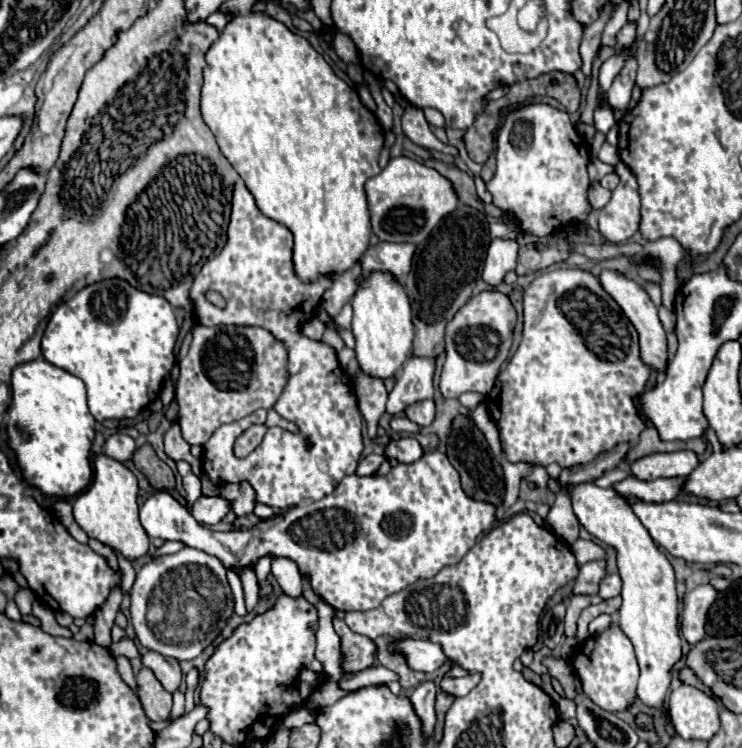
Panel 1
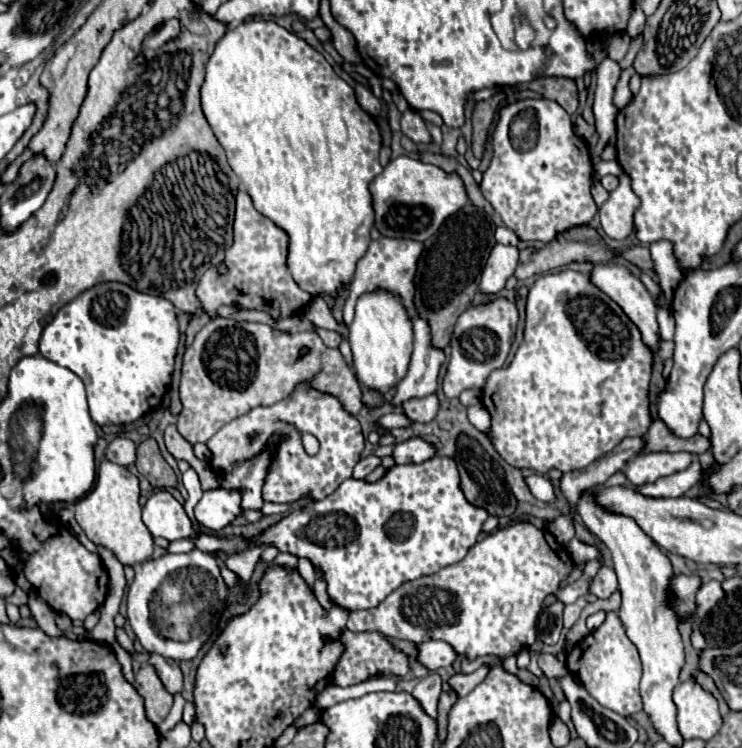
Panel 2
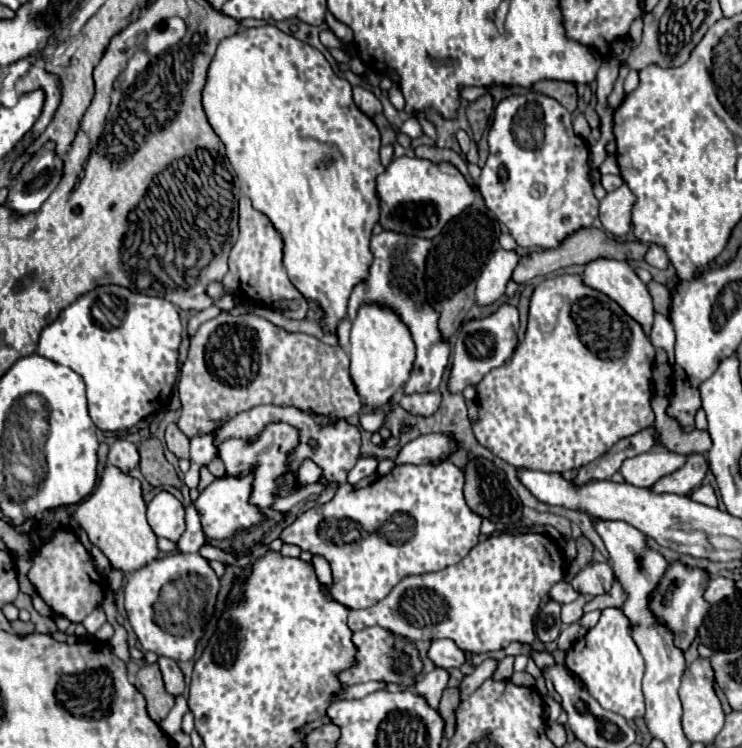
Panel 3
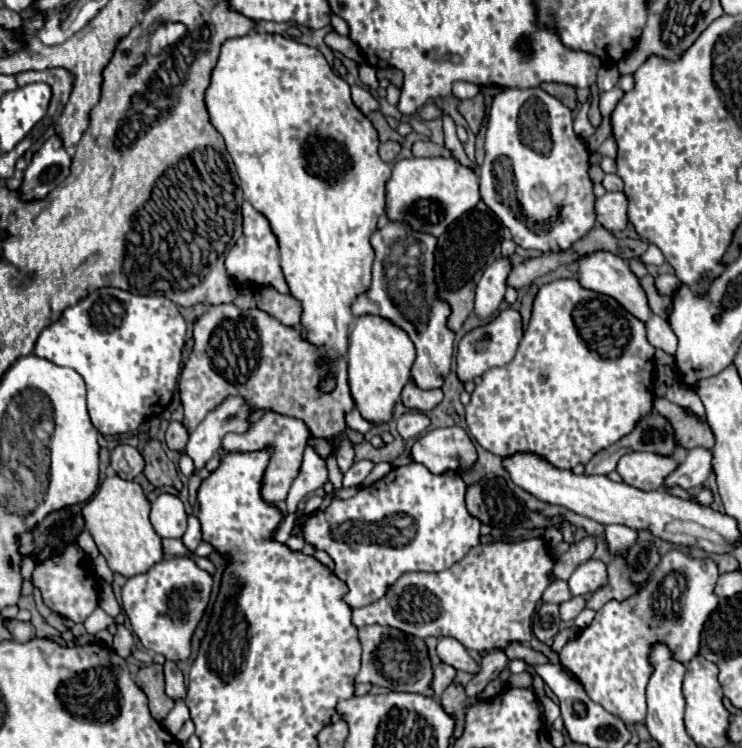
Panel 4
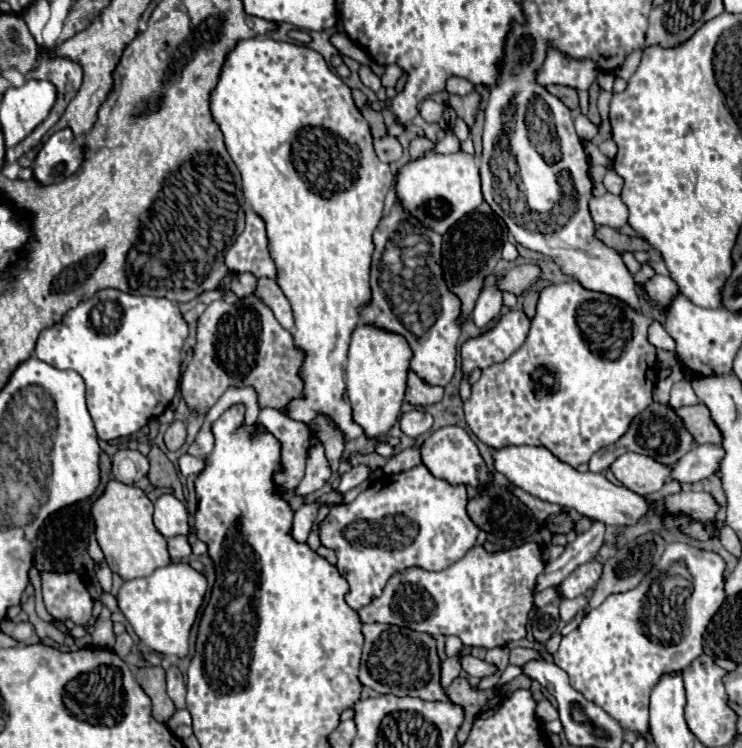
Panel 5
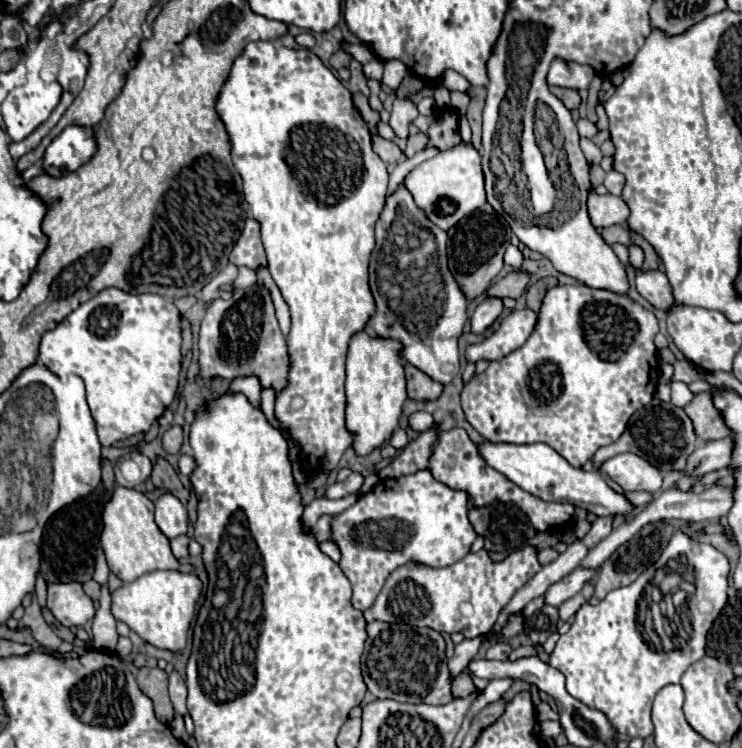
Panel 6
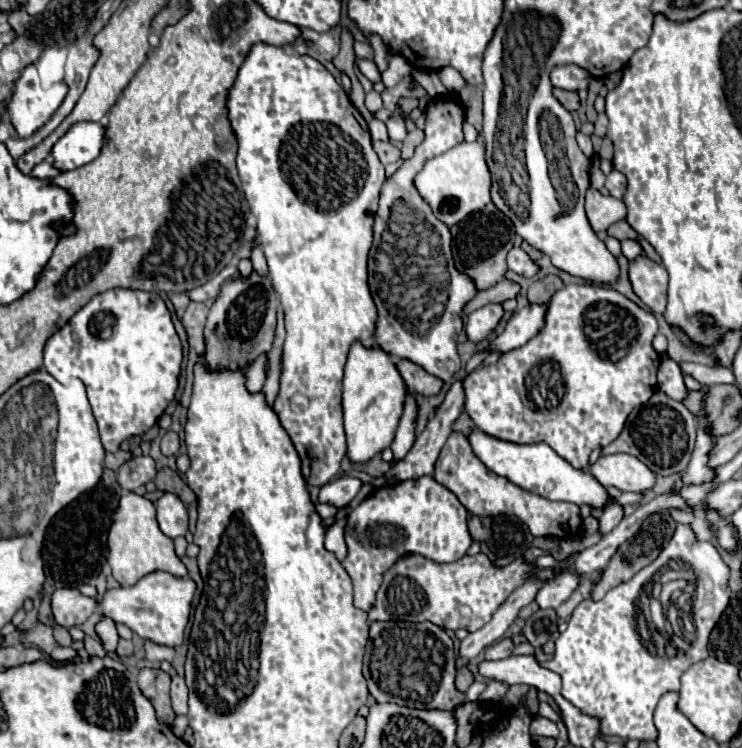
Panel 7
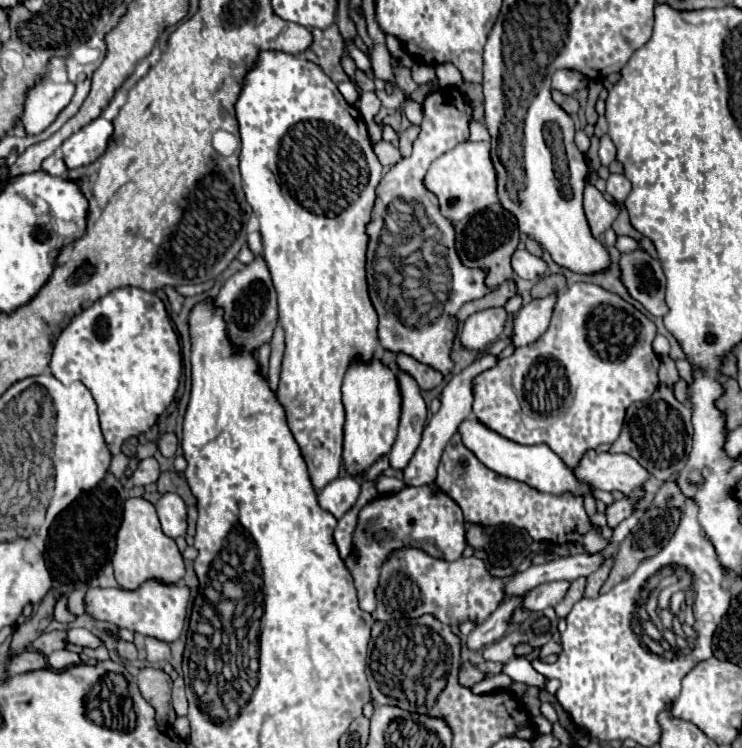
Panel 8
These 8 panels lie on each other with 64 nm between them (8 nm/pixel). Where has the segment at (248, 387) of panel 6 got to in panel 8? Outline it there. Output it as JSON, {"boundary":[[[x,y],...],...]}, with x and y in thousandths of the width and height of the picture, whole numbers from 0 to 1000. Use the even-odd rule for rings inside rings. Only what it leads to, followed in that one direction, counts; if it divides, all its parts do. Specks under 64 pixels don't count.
{"boundary":[[[356,460],[348,471],[345,471],[345,481],[348,481],[348,500],[358,503],[361,495],[361,476],[364,476],[364,463]]]}

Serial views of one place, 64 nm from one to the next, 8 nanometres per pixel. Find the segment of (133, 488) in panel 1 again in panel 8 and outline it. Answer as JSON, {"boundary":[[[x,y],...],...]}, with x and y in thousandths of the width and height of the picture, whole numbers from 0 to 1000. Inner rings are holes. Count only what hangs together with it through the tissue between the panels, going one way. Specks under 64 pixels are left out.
{"boundary":[[[173,666],[167,671],[167,690],[156,711],[156,733],[151,743],[151,757],[154,757],[156,778],[170,789],[181,789],[194,775],[202,775],[202,773],[221,775],[224,781],[245,775],[248,770],[245,741],[237,725],[218,711],[210,682],[199,668]]]}

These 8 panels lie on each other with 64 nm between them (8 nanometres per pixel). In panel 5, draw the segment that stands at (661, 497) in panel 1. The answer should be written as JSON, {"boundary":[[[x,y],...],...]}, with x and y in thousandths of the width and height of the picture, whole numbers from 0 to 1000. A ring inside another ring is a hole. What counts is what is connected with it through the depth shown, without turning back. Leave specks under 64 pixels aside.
{"boundary":[[[946,594],[935,596],[925,610],[916,612],[916,618],[906,628],[906,642],[914,642],[916,647],[935,647],[943,644],[960,634],[965,634],[965,626],[970,620],[970,596],[960,594]]]}

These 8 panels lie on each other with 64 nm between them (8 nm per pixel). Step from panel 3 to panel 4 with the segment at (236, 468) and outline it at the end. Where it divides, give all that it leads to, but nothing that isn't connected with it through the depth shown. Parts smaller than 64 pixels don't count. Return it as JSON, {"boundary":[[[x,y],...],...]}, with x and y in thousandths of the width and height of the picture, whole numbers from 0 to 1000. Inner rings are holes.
{"boundary":[[[361,551],[356,556],[356,561],[345,564],[334,578],[329,578],[329,580],[305,580],[298,591],[296,607],[350,604],[356,599],[364,599],[367,607],[364,607],[361,623],[358,623],[353,644],[350,644],[350,663],[361,674],[375,674],[375,671],[385,668],[391,647],[402,634],[402,626],[404,626],[404,618],[407,618],[407,604],[412,599],[412,588],[415,588],[415,572],[407,561],[394,559],[394,556],[383,556],[383,553],[372,553],[372,551]]]}

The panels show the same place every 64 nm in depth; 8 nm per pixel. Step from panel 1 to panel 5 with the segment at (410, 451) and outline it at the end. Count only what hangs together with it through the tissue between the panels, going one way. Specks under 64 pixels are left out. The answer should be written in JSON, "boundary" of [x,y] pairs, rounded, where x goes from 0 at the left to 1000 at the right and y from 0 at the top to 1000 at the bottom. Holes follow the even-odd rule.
{"boundary":[[[601,570],[593,572],[588,578],[582,578],[569,594],[566,594],[566,612],[569,620],[588,636],[596,639],[606,647],[636,647],[644,650],[647,644],[658,644],[660,634],[655,628],[655,620],[642,599],[642,594],[636,591],[636,586],[631,583],[631,578],[620,570]]]}

